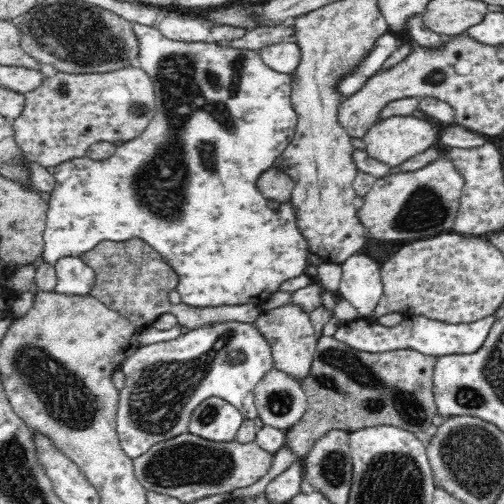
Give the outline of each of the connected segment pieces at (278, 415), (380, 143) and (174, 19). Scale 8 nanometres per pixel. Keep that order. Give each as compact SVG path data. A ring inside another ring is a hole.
M270 370L254 390L254 402L264 424L287 431L308 410L302 382L287 372Z
M414 115L391 116L380 119L363 140L366 143L365 151L372 158L393 167L405 164L406 160L419 155L427 148L438 145L439 134L440 131L426 119L420 119Z
M178 12L176 16L170 14L168 18L164 18L158 30L160 30L166 38L172 40L182 42L215 42L212 34L210 34L210 30L202 26L201 20L194 20L193 17L188 18L186 14L180 16L180 12Z

